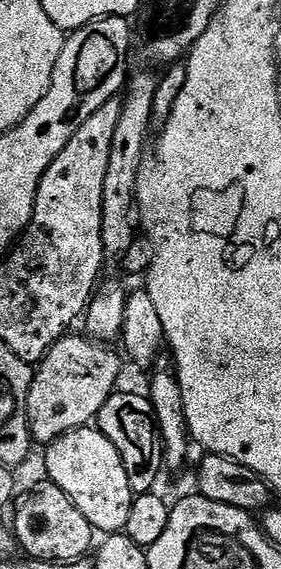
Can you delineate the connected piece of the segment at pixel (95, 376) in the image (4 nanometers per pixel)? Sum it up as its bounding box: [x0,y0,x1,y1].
[25,333,123,444]

